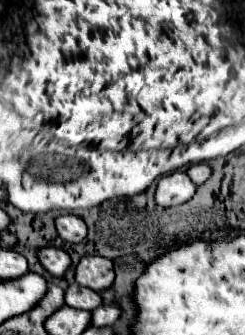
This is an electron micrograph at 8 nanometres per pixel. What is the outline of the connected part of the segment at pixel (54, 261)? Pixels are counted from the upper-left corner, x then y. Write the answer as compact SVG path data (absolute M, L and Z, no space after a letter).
M47 246L47 248L39 248L37 250L37 258L41 262L41 266L51 272L53 276L63 276L65 270L69 268L71 260L69 260L69 254L63 252L61 248L55 248L55 246Z

